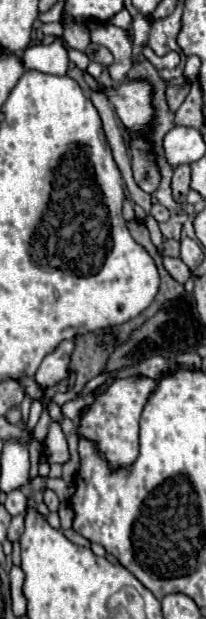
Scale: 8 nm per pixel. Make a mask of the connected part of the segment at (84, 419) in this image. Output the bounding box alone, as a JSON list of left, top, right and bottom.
[78,376,156,466]

